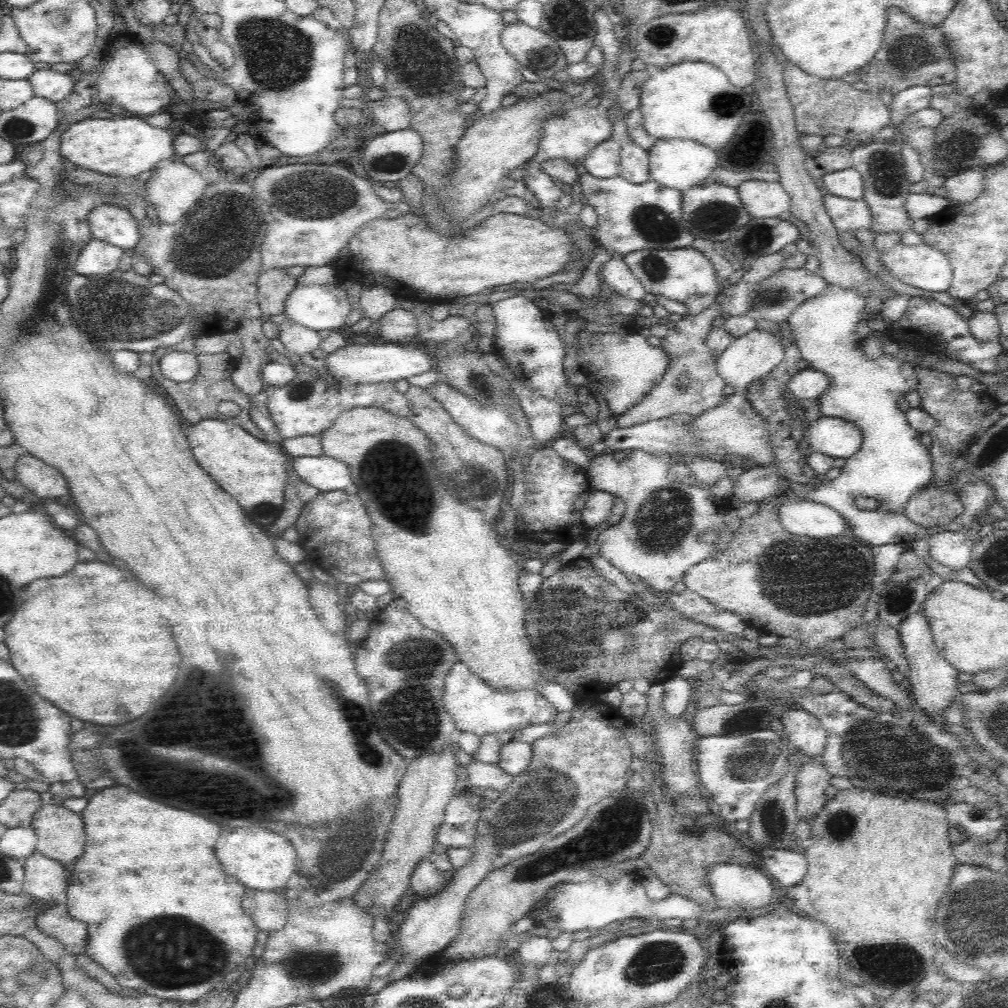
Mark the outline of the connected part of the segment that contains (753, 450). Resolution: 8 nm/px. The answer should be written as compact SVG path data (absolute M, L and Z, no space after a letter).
M735 392L732 395L724 396L718 406L699 414L692 423L692 428L706 457L716 457L723 460L727 460L727 457L734 460L744 458L756 465L768 465L774 460L774 452L769 439L769 424L754 410L745 393Z

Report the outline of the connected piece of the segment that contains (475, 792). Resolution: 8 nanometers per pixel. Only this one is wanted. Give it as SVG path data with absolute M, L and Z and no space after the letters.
M472 760L466 769L468 779L467 792L477 799L483 796L483 791L486 788L501 791L512 782L512 775L502 770L498 763Z

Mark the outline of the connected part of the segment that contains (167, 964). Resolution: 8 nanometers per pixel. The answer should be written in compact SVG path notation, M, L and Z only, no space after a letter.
M112 786L112 788L100 790L98 794L94 794L88 801L86 810L82 812L82 820L84 820L84 828L86 828L86 850L84 850L82 858L78 858L74 864L66 866L69 883L66 886L64 902L72 918L88 925L85 954L93 962L108 970L122 987L136 988L139 992L160 996L166 1000L194 1002L194 1000L202 998L208 990L212 990L216 986L216 980L222 980L228 972L238 968L238 964L242 964L244 958L253 954L259 930L242 908L245 886L238 884L234 878L226 876L220 862L216 860L214 844L220 836L220 826L216 822L212 822L200 814L192 814L188 810L176 810L172 806L154 802L154 800L144 798L144 796L132 792L130 788L124 788L124 786Z

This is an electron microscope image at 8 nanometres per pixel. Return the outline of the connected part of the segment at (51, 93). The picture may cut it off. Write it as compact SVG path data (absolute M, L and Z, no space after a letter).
M36 69L28 80L32 83L34 95L55 103L63 101L77 81L71 73L60 73L53 69Z

